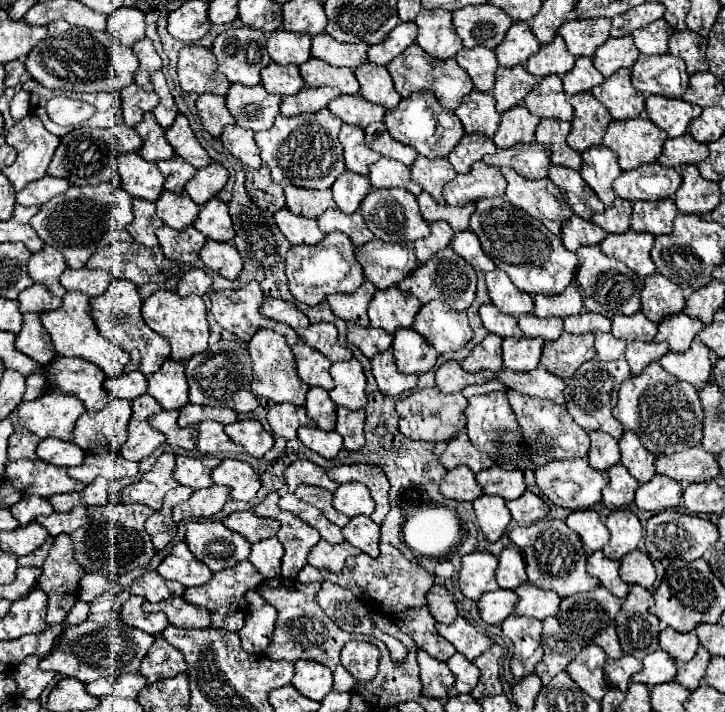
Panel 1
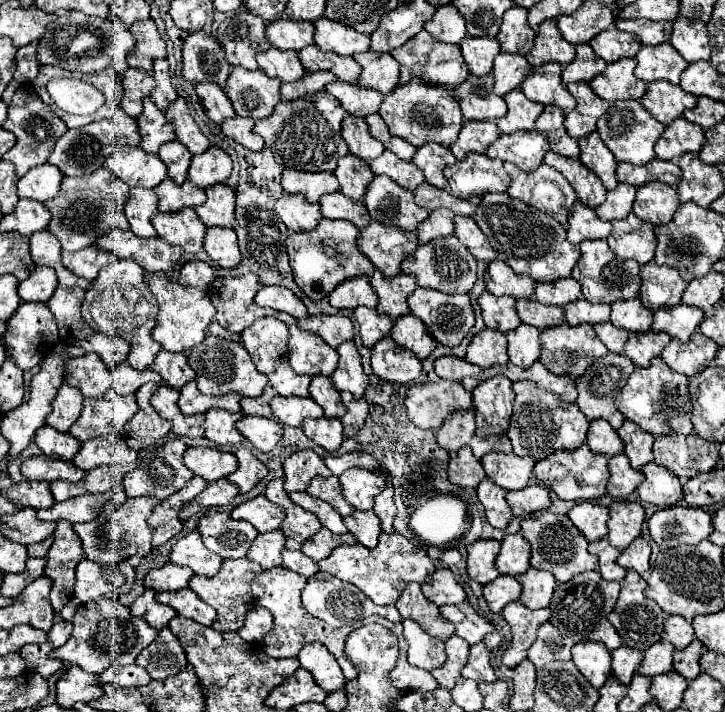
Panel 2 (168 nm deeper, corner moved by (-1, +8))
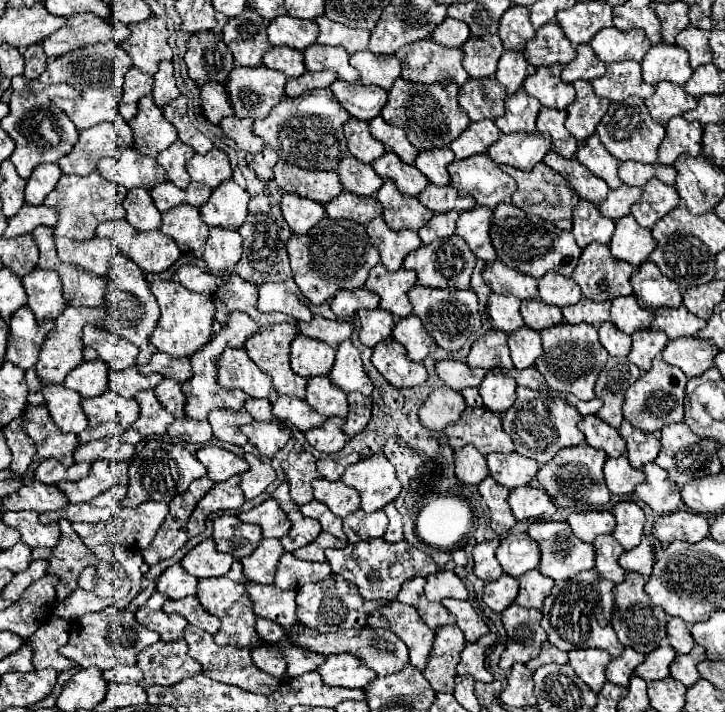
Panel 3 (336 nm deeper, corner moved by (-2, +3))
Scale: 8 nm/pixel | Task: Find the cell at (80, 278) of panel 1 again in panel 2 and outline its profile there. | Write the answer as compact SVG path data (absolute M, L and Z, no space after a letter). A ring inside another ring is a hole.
M93 246L81 250L81 252L63 252L63 266L69 268L73 274L87 278L87 280L95 280L99 276L99 272L109 266L109 262L113 262L115 256L109 252L101 252Z

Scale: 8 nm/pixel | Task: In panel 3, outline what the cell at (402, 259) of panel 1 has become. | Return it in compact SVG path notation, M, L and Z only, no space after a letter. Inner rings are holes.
M382 217L374 219L368 223L368 235L372 243L378 247L382 265L388 271L398 271L402 267L404 257L420 247L420 237L416 231L402 229L402 231L392 231Z

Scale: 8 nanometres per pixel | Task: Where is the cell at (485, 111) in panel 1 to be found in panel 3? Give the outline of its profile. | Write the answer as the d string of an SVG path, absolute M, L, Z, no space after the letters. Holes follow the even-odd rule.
M494 77L468 79L460 87L458 95L462 109L468 113L472 121L502 117L504 99L506 99L506 89Z

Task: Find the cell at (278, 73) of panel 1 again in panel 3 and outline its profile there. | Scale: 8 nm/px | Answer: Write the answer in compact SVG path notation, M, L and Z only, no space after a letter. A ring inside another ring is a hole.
M272 47L266 55L264 55L264 65L270 69L278 69L282 71L288 79L300 77L306 69L304 69L304 57L302 51L294 51L290 47Z

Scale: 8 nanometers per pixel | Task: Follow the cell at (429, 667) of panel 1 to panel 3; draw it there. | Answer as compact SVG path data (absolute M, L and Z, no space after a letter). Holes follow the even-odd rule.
M392 601L384 607L380 607L378 611L374 611L374 615L370 615L370 619L366 619L366 627L376 629L376 623L382 623L386 629L392 629L408 647L410 651L410 663L416 669L424 669L430 649L432 649L432 641L434 641L434 631L430 631L418 611L410 605Z

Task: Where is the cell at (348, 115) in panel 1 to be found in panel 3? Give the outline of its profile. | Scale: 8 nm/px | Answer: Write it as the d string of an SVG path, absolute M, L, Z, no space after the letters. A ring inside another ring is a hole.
M334 81L330 85L334 97L340 101L340 105L356 119L370 121L380 115L380 109L388 101L388 95L382 87L374 85L360 85L360 83L346 83L346 81Z

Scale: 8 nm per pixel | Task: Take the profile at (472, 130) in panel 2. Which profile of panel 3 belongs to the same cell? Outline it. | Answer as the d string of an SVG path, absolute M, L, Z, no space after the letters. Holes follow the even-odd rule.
M492 119L470 123L466 131L458 139L450 143L450 149L456 153L458 159L466 159L470 155L486 153L486 149L500 137L500 129L494 125Z

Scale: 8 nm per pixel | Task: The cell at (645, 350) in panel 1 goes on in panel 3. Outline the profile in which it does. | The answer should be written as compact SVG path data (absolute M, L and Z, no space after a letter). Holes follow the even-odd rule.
M646 329L646 331L634 331L632 335L632 351L628 355L628 359L638 365L638 369L648 371L652 367L652 359L660 355L660 351L666 347L668 337L664 331L654 331L654 329Z

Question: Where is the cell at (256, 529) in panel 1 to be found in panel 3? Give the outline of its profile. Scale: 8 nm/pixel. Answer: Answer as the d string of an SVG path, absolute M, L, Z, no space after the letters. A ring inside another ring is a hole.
M268 499L262 505L246 511L246 513L240 513L238 517L240 517L240 521L260 525L264 537L282 539L284 535L288 535L288 531L292 527L290 519L286 517L286 513L280 509L280 505L274 499Z

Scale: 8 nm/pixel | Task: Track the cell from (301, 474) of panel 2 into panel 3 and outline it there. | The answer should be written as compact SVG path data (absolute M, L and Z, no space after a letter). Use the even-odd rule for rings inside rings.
M290 451L286 461L282 461L282 469L286 473L286 481L290 483L290 495L294 503L310 503L314 499L312 479L322 477L316 469L314 455L306 451Z

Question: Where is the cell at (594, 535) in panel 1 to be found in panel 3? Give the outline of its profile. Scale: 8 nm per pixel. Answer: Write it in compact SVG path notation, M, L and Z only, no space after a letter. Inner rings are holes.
M582 511L582 513L570 513L568 525L572 527L572 533L586 543L592 543L598 535L608 535L616 527L616 519L610 511Z

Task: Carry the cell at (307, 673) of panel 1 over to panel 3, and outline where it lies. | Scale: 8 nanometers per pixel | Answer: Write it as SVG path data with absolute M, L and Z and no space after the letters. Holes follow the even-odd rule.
M326 655L326 663L318 667L322 679L332 687L348 687L348 689L364 689L370 681L376 679L376 673L370 671L360 659L354 655Z

